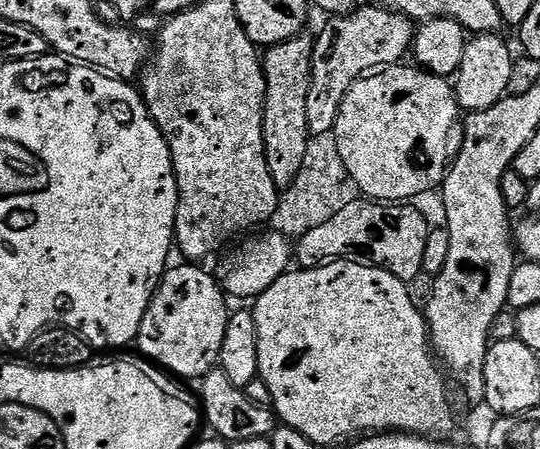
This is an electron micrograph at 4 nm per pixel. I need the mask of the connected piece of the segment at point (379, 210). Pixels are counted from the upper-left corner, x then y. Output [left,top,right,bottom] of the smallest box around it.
[295,200,430,283]

